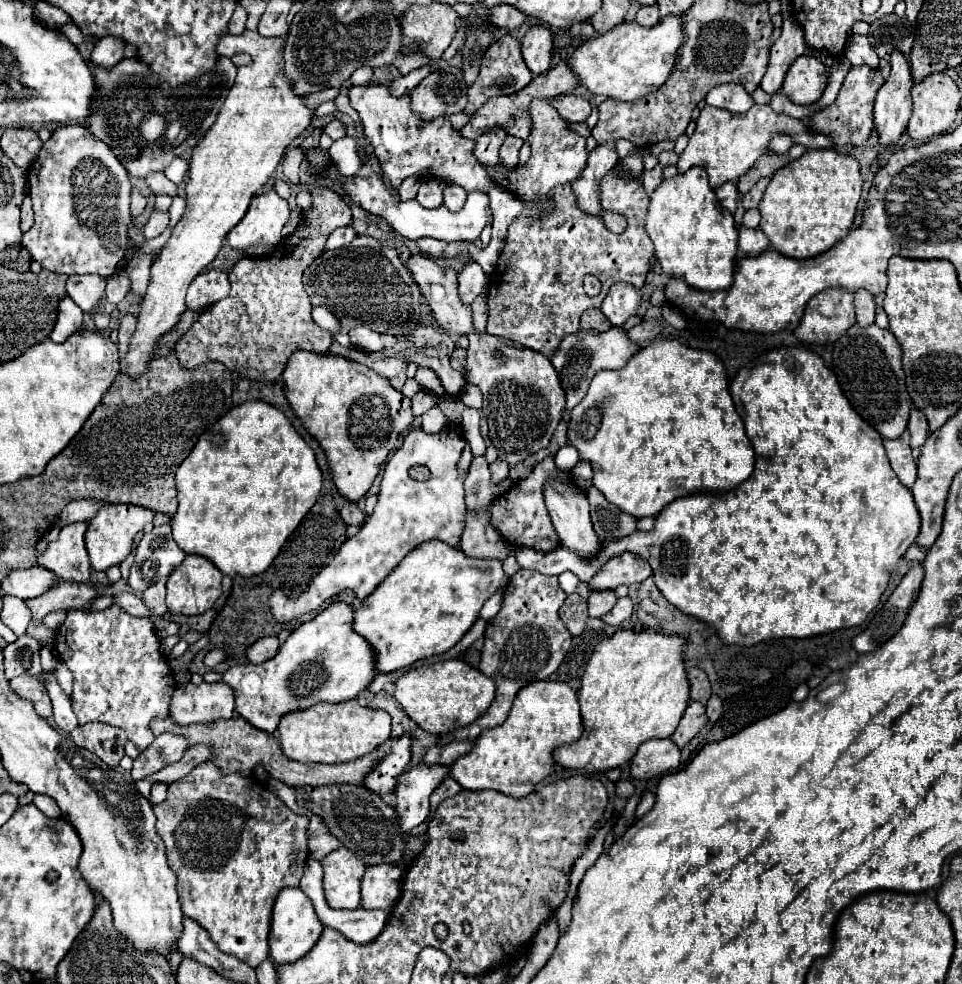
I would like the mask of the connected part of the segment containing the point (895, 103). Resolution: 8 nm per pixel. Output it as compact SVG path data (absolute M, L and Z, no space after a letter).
M893 53L891 75L875 97L875 127L881 145L895 143L905 131L911 117L911 69L903 53Z

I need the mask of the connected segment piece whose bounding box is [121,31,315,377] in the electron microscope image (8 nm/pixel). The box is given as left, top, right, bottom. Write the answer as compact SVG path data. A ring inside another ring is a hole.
M243 31L241 35L225 35L221 39L221 45L217 45L217 53L221 55L235 55L241 51L249 53L253 57L253 63L237 67L235 85L231 87L225 99L225 105L221 107L221 113L217 115L217 121L211 125L211 129L205 133L201 143L195 147L193 157L191 157L189 181L187 181L187 211L181 217L181 221L175 225L171 239L159 251L157 259L151 265L151 281L149 281L145 297L141 299L137 331L131 339L127 357L121 359L121 371L131 377L139 377L147 369L147 363L153 359L151 351L157 339L163 333L171 331L173 325L179 321L179 315L187 309L185 293L187 293L189 283L201 273L203 267L207 267L215 259L227 233L243 219L253 195L267 183L267 179L279 165L285 147L311 125L315 109L305 105L305 97L295 93L293 83L285 75L285 59L283 59L285 37L265 39L257 31Z

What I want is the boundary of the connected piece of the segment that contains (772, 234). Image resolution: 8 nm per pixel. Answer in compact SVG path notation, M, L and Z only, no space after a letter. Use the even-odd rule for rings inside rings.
M809 149L803 157L781 167L771 177L765 195L759 203L759 213L761 213L759 229L769 237L771 247L775 251L791 259L817 257L833 249L841 239L847 237L857 213L857 203L861 199L861 187L863 187L863 179L859 175L859 163L853 157L841 155L835 149Z

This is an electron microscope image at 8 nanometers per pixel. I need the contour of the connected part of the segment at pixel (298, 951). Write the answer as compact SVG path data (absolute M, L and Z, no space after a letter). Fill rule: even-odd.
M287 887L283 889L273 905L273 917L271 917L271 931L269 931L269 961L273 965L285 965L295 963L305 953L309 953L315 943L319 941L323 933L321 921L317 921L317 915L313 913L313 905L305 893L301 893L299 887Z

